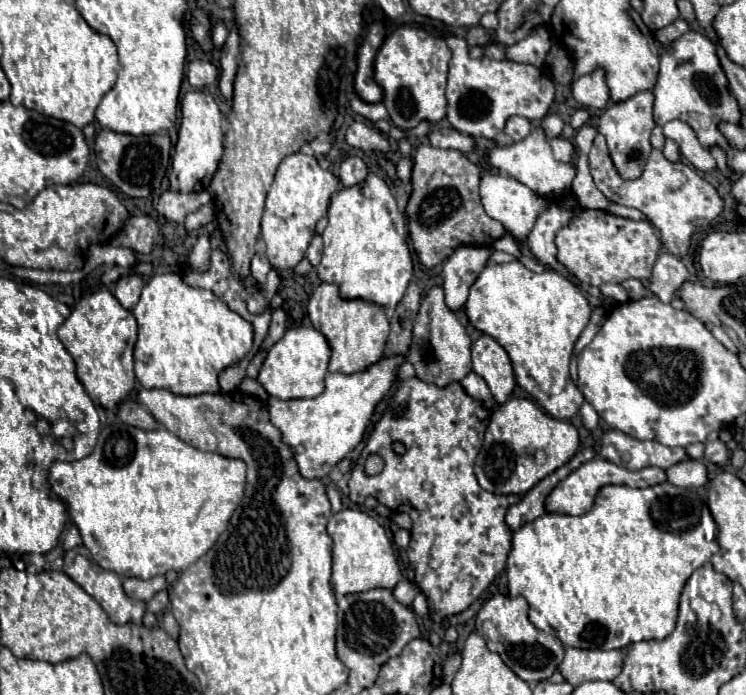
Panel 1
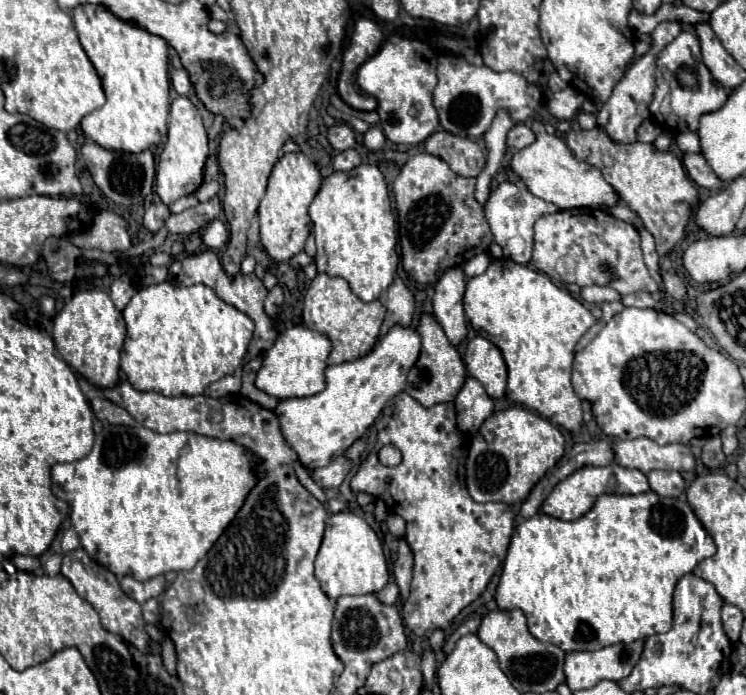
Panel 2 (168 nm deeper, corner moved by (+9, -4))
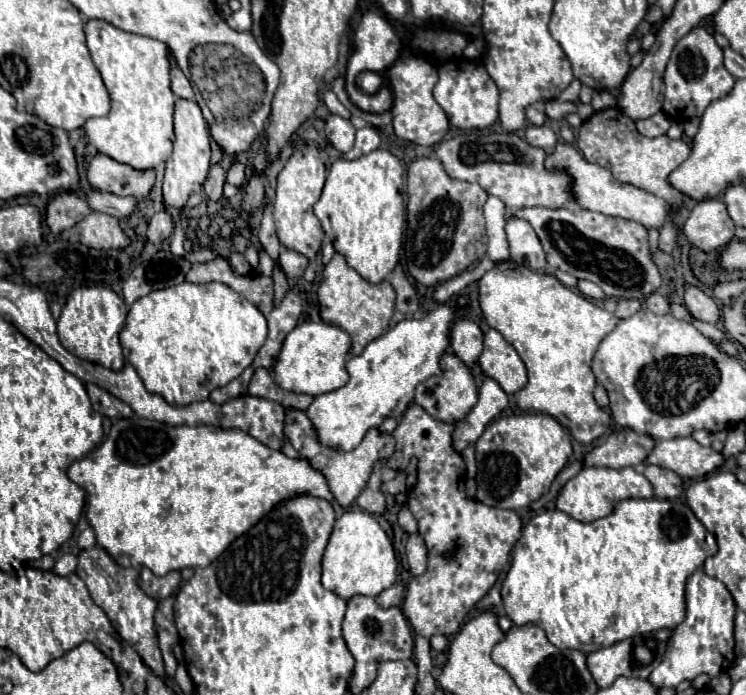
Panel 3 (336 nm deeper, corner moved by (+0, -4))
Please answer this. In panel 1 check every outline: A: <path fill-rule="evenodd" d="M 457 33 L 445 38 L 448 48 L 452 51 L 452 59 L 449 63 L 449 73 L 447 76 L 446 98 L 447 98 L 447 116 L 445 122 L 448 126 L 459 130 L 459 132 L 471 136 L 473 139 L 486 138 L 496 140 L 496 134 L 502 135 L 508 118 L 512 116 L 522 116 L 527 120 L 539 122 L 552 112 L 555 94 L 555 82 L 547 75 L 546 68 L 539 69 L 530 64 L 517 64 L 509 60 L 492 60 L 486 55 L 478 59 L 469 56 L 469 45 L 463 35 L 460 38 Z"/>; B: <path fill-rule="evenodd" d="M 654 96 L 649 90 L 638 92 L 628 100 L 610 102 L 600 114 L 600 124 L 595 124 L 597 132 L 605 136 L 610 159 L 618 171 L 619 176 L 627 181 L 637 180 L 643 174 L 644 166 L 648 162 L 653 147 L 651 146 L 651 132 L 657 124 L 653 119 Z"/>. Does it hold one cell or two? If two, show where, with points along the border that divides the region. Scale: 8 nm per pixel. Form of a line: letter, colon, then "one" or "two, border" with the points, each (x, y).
A: one
B: one

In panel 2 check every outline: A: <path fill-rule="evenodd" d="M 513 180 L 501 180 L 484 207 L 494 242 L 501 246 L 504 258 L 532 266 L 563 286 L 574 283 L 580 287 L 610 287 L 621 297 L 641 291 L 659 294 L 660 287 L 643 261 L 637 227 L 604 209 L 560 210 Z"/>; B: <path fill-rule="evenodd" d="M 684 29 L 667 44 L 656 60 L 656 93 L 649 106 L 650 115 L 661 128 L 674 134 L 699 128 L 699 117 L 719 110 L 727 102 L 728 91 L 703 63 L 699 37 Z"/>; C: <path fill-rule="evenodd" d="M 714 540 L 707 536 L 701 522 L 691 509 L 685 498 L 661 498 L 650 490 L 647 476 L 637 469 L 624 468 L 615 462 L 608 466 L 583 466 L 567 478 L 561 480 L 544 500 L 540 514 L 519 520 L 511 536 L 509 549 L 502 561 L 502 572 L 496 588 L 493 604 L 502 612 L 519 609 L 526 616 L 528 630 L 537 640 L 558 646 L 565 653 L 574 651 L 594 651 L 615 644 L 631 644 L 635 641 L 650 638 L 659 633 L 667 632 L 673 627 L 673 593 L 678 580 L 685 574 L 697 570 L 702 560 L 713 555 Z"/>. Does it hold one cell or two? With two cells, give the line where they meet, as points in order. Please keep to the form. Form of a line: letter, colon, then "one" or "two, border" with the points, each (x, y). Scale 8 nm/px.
A: two, border (559, 210), (542, 215), (532, 225), (533, 248), (530, 265)
B: one
C: two, border (649, 489), (635, 494), (603, 493), (583, 515), (572, 520), (540, 513)

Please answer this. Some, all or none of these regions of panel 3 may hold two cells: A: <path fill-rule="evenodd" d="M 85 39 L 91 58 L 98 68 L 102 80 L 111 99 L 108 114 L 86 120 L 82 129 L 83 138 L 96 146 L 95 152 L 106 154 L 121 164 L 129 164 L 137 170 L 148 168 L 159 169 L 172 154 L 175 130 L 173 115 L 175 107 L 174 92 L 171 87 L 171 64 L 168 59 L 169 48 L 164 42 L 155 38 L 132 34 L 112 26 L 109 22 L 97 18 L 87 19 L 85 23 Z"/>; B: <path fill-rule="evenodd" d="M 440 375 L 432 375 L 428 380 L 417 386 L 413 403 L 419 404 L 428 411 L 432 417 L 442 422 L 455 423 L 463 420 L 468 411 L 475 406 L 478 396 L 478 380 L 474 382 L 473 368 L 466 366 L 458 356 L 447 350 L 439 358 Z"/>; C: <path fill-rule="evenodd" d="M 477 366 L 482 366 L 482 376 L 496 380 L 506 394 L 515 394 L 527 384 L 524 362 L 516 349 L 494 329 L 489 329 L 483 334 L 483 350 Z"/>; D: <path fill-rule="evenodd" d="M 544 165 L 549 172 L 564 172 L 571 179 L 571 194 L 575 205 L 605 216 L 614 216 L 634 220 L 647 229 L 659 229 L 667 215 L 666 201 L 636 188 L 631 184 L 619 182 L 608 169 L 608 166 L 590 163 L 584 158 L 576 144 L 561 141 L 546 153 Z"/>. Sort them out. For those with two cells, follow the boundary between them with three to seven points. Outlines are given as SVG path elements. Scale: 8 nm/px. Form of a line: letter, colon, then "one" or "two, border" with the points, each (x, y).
A: one
B: one
C: one
D: one

